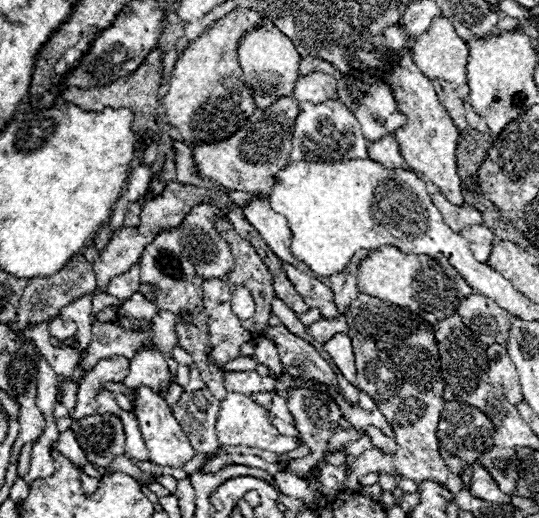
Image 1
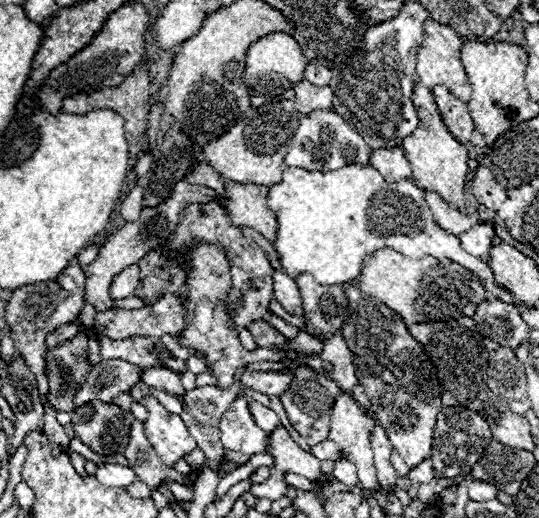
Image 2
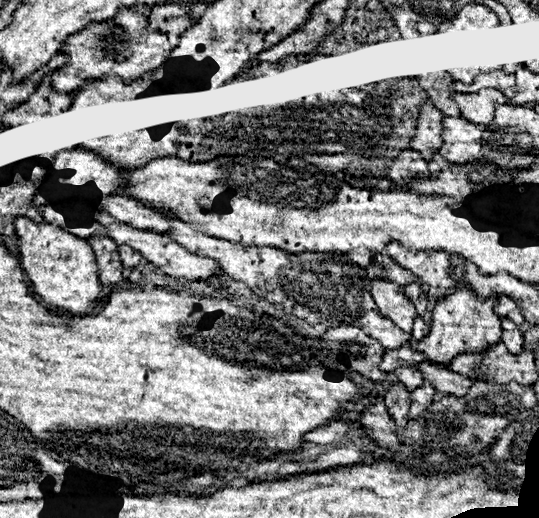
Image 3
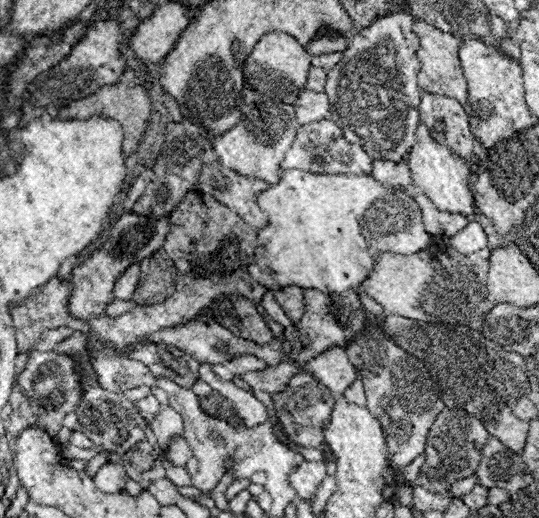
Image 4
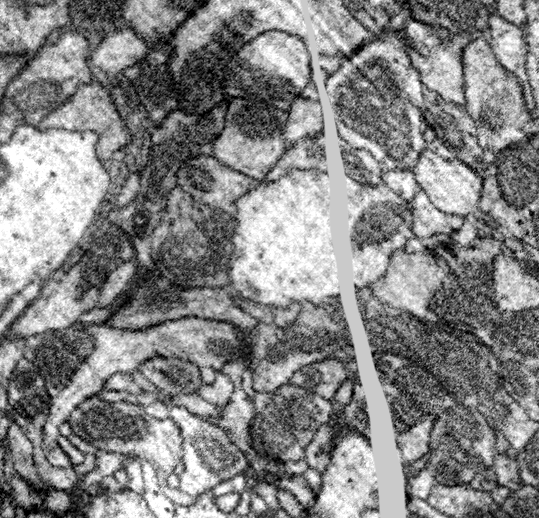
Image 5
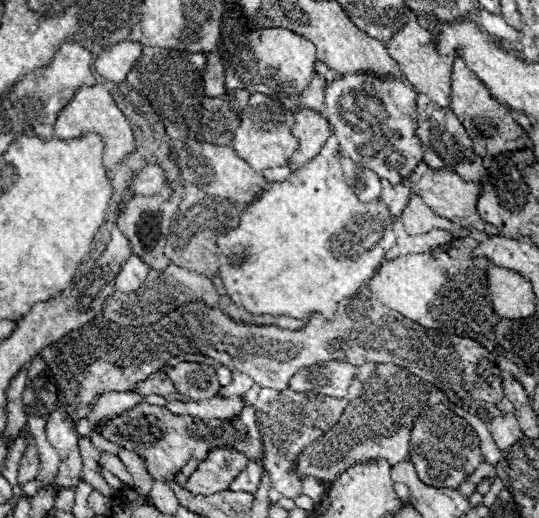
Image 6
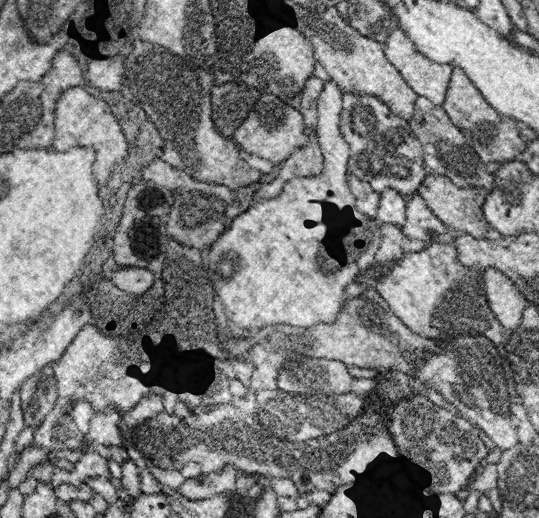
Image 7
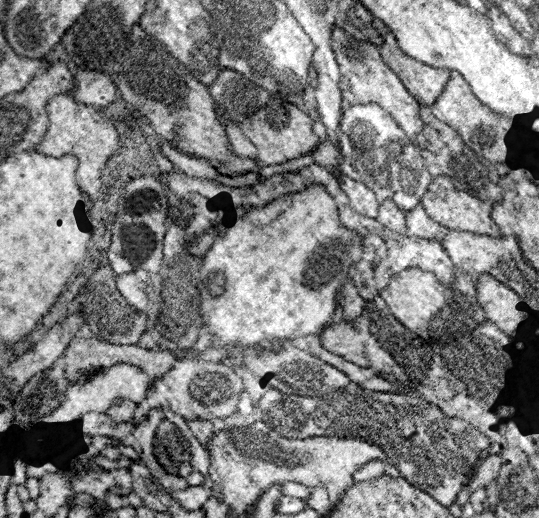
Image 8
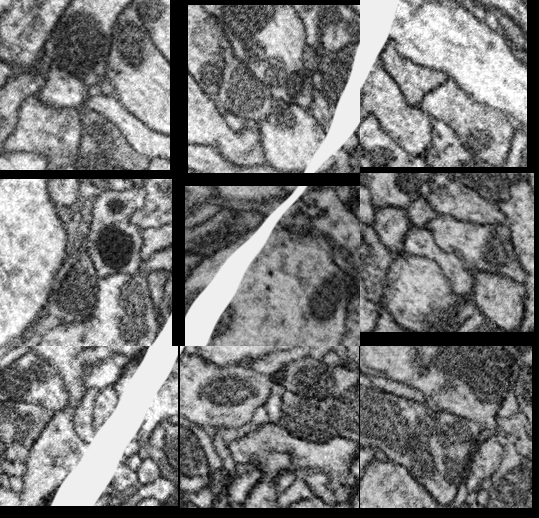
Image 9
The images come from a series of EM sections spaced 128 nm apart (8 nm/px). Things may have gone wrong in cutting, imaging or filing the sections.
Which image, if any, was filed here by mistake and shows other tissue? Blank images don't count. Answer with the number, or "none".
3

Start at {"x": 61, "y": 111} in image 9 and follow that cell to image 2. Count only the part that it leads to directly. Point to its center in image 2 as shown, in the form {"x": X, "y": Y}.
{"x": 132, "y": 100}

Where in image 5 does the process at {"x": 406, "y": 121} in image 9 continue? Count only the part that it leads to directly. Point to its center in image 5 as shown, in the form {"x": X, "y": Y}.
{"x": 219, "y": 28}

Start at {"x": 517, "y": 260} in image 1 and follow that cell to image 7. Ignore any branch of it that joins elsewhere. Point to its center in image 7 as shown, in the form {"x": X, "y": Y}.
{"x": 504, "y": 299}

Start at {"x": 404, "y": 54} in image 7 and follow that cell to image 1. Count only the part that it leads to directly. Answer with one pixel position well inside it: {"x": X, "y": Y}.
{"x": 440, "y": 53}

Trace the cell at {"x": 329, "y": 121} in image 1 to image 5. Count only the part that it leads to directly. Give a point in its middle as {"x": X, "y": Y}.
{"x": 319, "y": 153}

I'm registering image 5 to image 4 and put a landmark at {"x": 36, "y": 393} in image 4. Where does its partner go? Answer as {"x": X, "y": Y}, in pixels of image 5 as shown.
{"x": 22, "y": 396}

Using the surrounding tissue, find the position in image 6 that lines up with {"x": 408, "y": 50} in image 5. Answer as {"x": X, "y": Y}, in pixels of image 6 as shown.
{"x": 405, "y": 50}

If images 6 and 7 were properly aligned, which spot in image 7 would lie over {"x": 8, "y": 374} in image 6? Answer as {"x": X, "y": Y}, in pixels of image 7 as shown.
{"x": 8, "y": 374}

